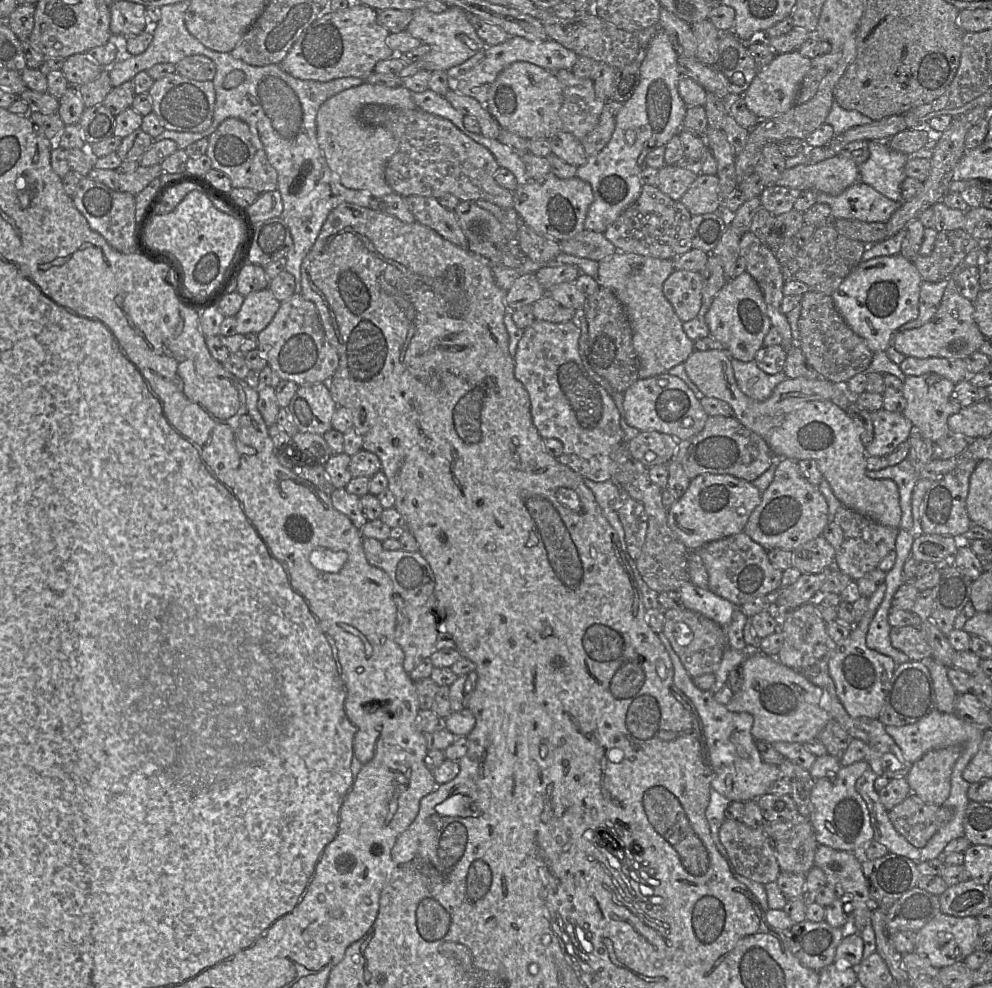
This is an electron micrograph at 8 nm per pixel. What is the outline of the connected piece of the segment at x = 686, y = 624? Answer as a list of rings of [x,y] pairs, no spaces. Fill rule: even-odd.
[[[683,606],[664,610],[664,615],[663,632],[689,675],[694,678],[714,673],[729,645],[726,629],[710,618]]]

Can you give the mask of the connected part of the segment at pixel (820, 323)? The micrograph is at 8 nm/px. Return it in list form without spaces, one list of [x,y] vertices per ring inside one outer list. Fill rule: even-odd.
[[[815,291],[805,293],[801,301],[798,327],[800,347],[807,361],[825,379],[833,383],[847,383],[856,374],[866,372],[871,364],[874,353],[865,340],[846,324],[831,295]]]

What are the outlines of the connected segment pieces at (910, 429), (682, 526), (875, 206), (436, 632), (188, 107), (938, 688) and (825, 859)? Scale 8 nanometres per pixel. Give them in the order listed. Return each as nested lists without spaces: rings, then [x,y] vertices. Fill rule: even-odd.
[[[880,409],[871,412],[874,439],[866,447],[868,456],[883,457],[891,454],[907,441],[915,431],[912,422],[899,412]]]
[[[701,474],[690,481],[685,493],[669,508],[667,523],[689,551],[744,531],[762,493],[751,483],[728,474]]]
[[[858,180],[844,192],[831,196],[818,192],[817,203],[831,208],[831,219],[886,223],[901,203],[889,199],[874,187]]]
[[[362,538],[362,543],[369,564],[383,570],[392,581],[393,600],[397,608],[395,641],[404,652],[403,666],[409,674],[433,653],[451,648],[444,645],[445,626],[440,623],[437,611],[433,571],[419,551],[388,551],[375,538]]]
[[[174,72],[155,80],[148,93],[152,98],[152,111],[165,130],[197,133],[210,127],[215,106],[212,81],[196,81]]]
[[[933,657],[920,660],[930,671],[934,684],[936,709],[943,713],[954,713],[955,700],[958,693],[952,686],[947,670],[948,667],[936,661]]]
[[[820,844],[814,859],[814,866],[820,868],[826,876],[826,886],[832,888],[838,898],[846,898],[850,907],[852,907],[849,927],[855,932],[860,932],[865,926],[871,924],[874,908],[869,883],[862,870],[862,860],[859,853],[836,850]]]

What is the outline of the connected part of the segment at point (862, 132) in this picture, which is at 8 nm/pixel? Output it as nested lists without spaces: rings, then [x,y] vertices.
[[[893,115],[868,125],[853,127],[835,137],[827,147],[839,154],[843,146],[855,141],[888,141],[907,128],[905,115]]]

